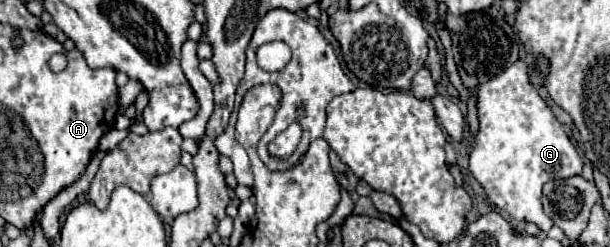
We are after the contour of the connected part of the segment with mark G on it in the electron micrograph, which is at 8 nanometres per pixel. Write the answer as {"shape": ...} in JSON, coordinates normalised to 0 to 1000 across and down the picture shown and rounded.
{"shape":[[[857,239],[844,247],[831,287],[811,304],[798,336],[785,344],[782,368],[782,441],[785,441],[785,538],[782,579],[769,636],[769,692],[792,749],[802,814],[818,846],[831,854],[844,895],[874,895],[887,935],[900,935],[907,895],[890,862],[887,838],[887,757],[903,725],[952,709],[956,652],[926,547],[920,498],[910,482],[897,417],[884,393],[877,352],[867,336],[867,271]]]}

